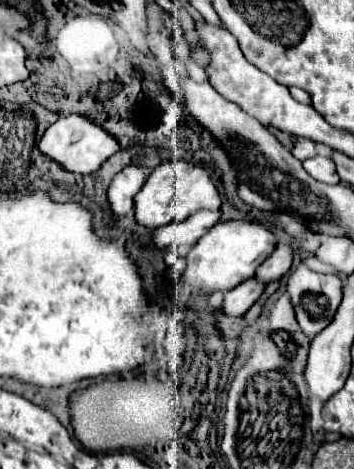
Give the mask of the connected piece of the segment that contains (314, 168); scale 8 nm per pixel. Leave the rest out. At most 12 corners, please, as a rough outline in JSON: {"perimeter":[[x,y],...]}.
{"perimeter":[[316,155],[302,161],[308,175],[322,183],[338,183],[334,163]]}

